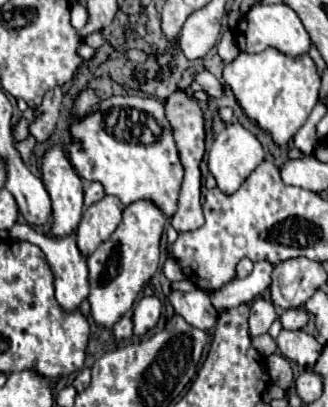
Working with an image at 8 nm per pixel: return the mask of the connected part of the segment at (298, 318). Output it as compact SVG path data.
M298 307L298 309L288 309L280 315L280 325L282 329L290 329L290 331L296 331L296 329L302 329L304 325L308 323L308 313L306 309Z

